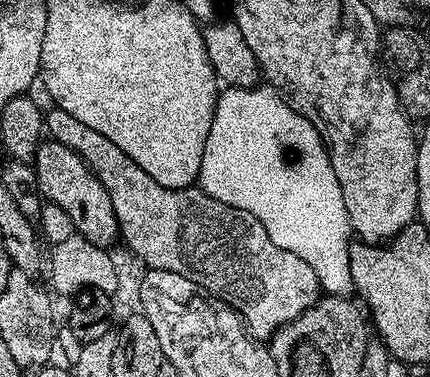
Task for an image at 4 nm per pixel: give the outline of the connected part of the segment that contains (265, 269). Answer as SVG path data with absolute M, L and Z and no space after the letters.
M55 107L49 108L49 110L44 113L44 128L47 136L53 141L70 147L70 151L77 153L90 167L90 171L96 176L98 183L102 183L102 187L106 187L106 195L110 195L112 210L114 211L116 222L120 228L119 238L128 244L129 251L132 252L138 260L145 261L145 266L147 266L148 269L161 269L162 271L181 273L186 279L198 283L198 287L211 291L219 300L223 301L224 304L229 305L231 309L239 313L240 320L244 323L244 328L257 339L271 338L272 334L280 330L280 326L290 323L294 319L298 319L298 315L302 315L302 311L306 311L314 302L320 300L322 290L318 283L318 275L314 271L314 267L310 267L310 263L298 259L298 255L294 255L294 251L282 251L282 247L278 247L278 243L274 243L270 239L268 229L262 227L262 223L258 219L254 219L252 213L242 211L238 207L230 207L226 203L218 203L218 199L206 195L204 190L199 187L189 187L187 189L167 189L166 187L162 187L154 178L150 175L146 175L146 171L142 171L142 167L138 167L138 163L134 163L134 159L130 159L130 155L126 155L126 151L121 151L115 143L110 143L110 139L106 139L106 135L101 135L99 131L93 131L91 127L86 127L86 123L81 123L79 119L74 119L74 115L70 115L66 111Z

